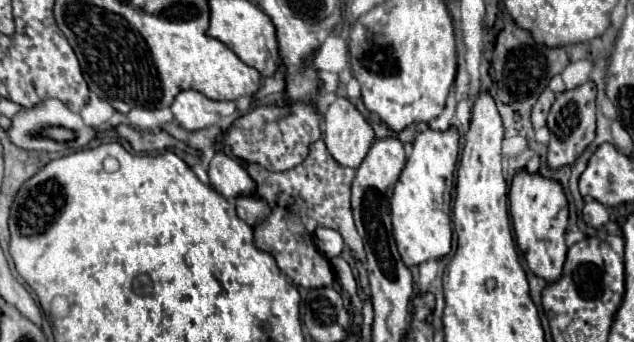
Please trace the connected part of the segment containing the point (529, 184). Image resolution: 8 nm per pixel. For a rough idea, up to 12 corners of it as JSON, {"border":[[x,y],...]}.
{"border":[[520,170],[508,200],[528,268],[562,276],[568,200],[562,184]]}

